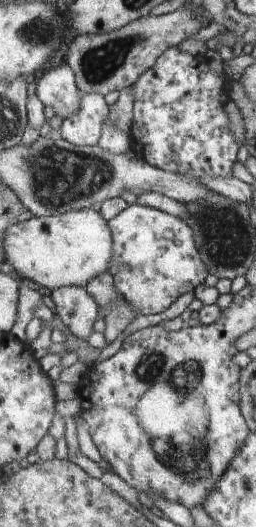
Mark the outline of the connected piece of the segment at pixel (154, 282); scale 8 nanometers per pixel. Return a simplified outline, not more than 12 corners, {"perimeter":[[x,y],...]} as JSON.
{"perimeter":[[111,219],[119,295],[161,313],[209,277],[184,219]]}

